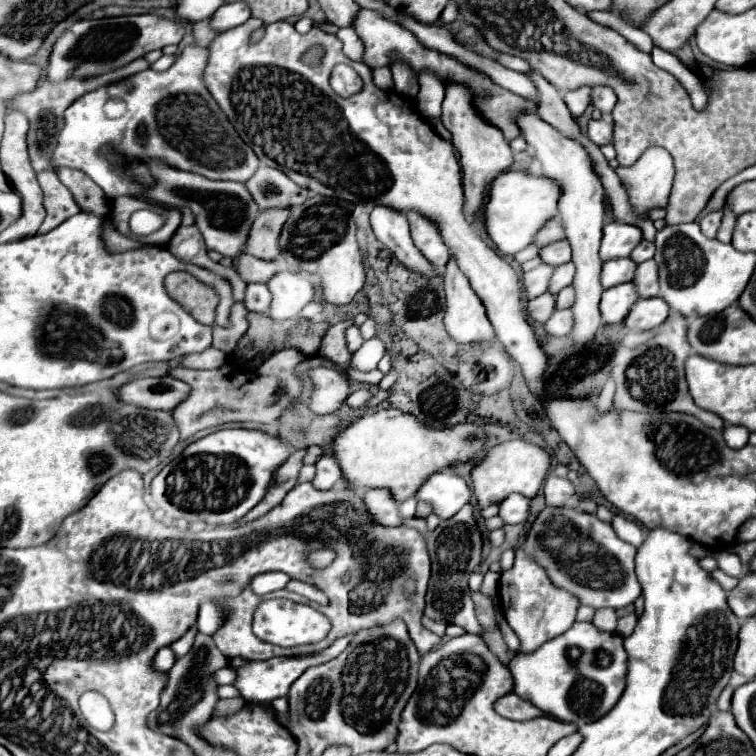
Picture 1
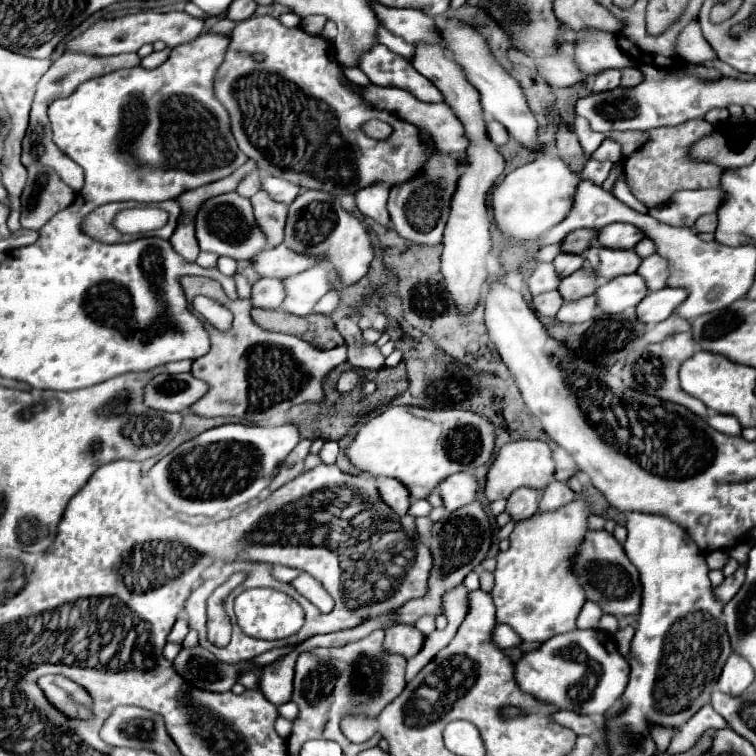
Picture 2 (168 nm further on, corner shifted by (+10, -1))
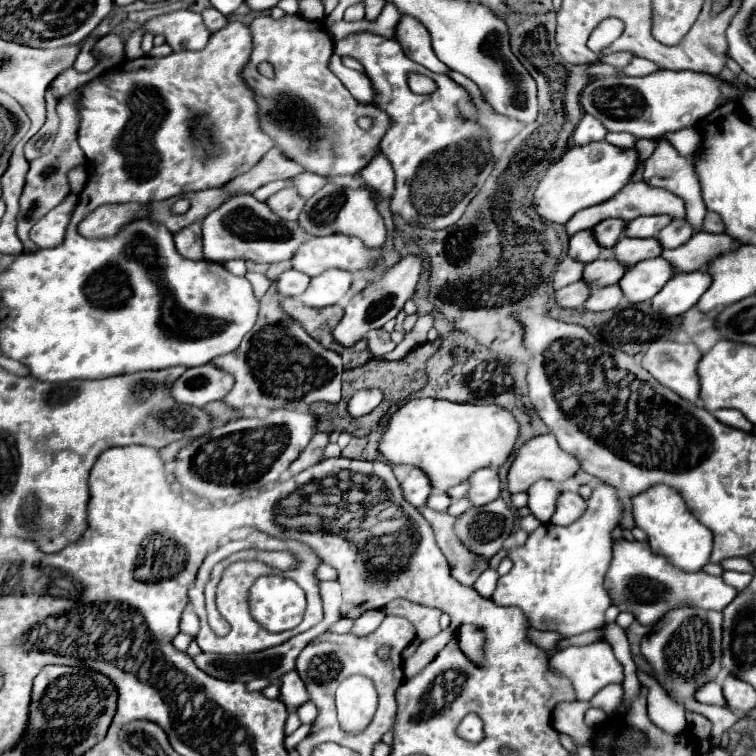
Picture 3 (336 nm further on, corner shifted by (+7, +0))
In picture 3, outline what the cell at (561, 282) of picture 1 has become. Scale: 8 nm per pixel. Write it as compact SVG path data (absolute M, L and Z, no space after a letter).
M584 230L584 232L574 234L574 236L570 238L568 256L570 256L572 260L576 260L576 262L582 262L582 264L594 262L596 258L600 258L600 252L602 252L602 248L594 242L590 230Z

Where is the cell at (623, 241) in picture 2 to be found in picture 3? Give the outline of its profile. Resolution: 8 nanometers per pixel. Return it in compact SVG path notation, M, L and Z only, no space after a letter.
M640 216L626 224L624 236L628 238L652 238L656 236L666 224L670 224L668 216Z

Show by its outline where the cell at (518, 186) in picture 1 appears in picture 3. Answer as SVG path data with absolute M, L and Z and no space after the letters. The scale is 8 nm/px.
M590 142L586 146L568 148L560 160L550 164L534 190L532 210L550 224L566 224L578 210L600 204L624 188L636 170L638 152L622 150L604 142Z

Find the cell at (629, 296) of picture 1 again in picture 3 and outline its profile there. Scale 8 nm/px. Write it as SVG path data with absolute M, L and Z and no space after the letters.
M652 258L628 268L618 286L628 302L640 304L652 300L654 294L658 294L670 278L672 268L668 262L664 262L664 258Z

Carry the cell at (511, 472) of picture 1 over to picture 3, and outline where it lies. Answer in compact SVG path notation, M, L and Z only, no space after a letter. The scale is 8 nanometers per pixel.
M544 434L544 436L530 438L516 450L516 458L508 470L506 488L510 494L516 494L516 492L526 492L528 486L532 486L532 482L536 482L536 480L552 480L552 482L560 484L560 482L572 478L578 470L580 470L580 466L576 462L576 458L572 458L568 452L564 452L552 434Z

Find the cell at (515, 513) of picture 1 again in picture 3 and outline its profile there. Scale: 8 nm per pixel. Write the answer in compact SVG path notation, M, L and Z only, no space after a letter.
M538 480L528 488L528 508L532 516L536 516L542 524L550 522L550 516L554 514L554 504L560 494L560 486L548 480Z

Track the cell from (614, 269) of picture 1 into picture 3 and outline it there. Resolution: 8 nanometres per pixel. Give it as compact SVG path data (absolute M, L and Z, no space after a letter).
M622 236L610 250L606 250L606 254L614 260L618 260L624 266L634 266L642 260L650 260L650 258L658 258L662 254L660 244L656 242L656 238L626 238Z

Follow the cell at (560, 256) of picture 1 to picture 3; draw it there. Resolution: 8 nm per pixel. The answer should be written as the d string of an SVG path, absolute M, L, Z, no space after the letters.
M604 220L592 228L594 240L602 248L612 248L616 244L616 240L620 238L624 226L626 226L626 222L620 222L620 220Z

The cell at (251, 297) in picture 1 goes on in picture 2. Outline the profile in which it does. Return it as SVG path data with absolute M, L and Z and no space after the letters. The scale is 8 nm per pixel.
M263 277L253 285L253 307L263 307L263 309L279 309L285 299L285 287L283 279L273 279L273 277Z

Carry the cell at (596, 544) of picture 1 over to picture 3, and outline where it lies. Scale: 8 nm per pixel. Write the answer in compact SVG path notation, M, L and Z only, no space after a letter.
M614 540L612 542L612 560L604 578L604 588L608 590L612 604L622 612L630 612L644 626L656 624L672 606L692 604L704 610L724 610L734 598L736 588L728 586L722 578L710 576L706 572L682 572L670 566L662 556L650 552L646 542Z

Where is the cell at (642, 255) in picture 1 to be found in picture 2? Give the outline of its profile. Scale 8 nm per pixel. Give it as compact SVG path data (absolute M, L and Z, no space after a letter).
M645 237L645 239L641 239L641 241L637 243L635 253L637 253L637 255L641 255L641 257L649 257L649 255L657 253L657 247L655 247L655 243L653 243L649 237Z

